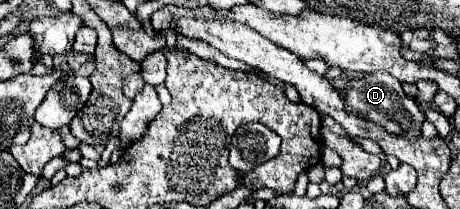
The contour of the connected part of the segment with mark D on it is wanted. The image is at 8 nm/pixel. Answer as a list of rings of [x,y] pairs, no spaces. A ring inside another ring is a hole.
[[[388,73],[356,75],[350,81],[350,87],[344,89],[344,93],[346,93],[348,111],[358,113],[362,117],[368,117],[374,123],[384,125],[384,129],[392,129],[392,133],[406,135],[408,139],[416,139],[420,135],[424,113],[420,111],[418,103],[404,93],[404,89],[396,77],[392,77]]]

